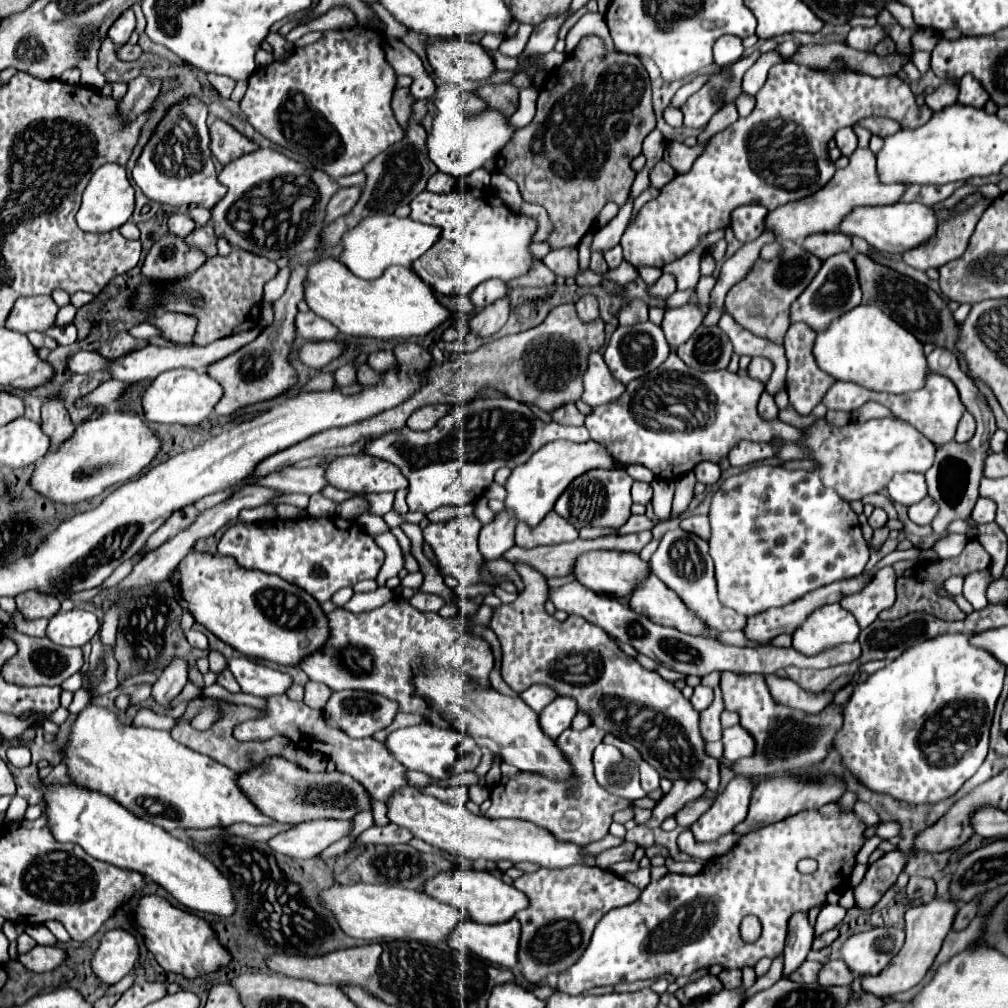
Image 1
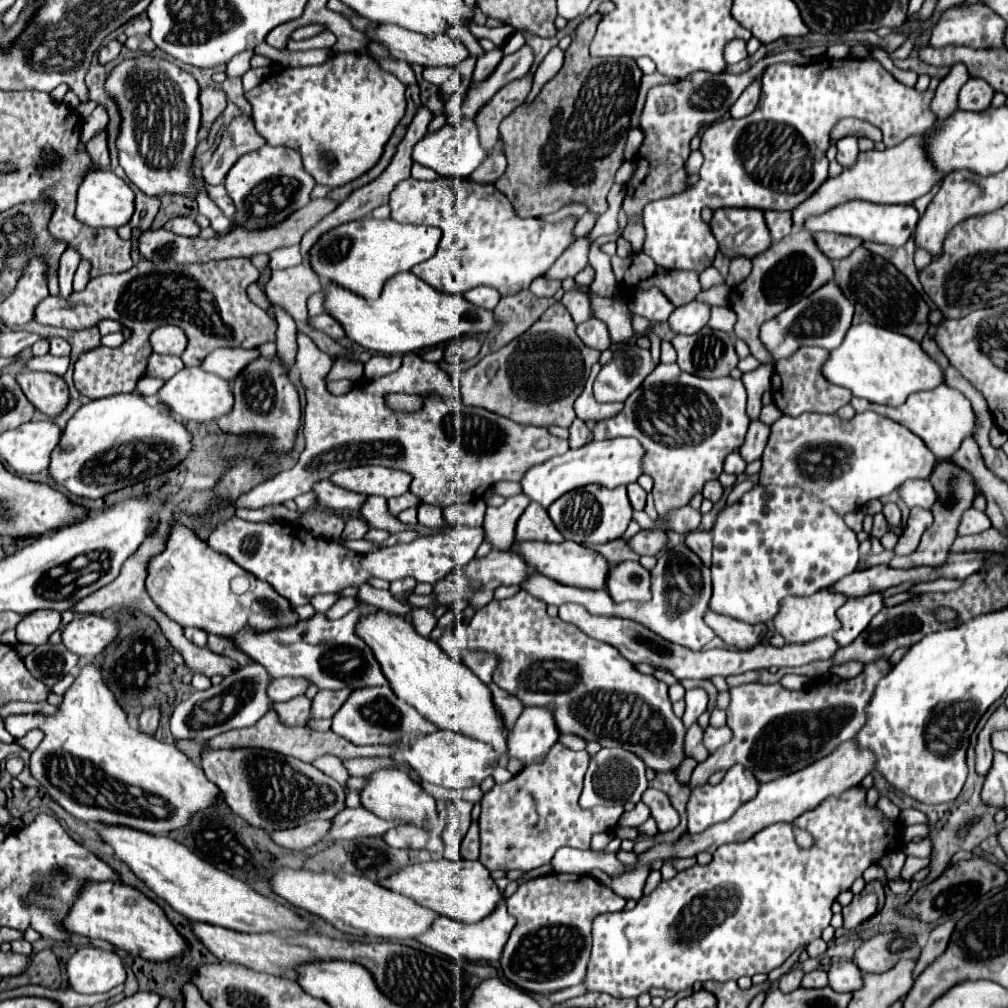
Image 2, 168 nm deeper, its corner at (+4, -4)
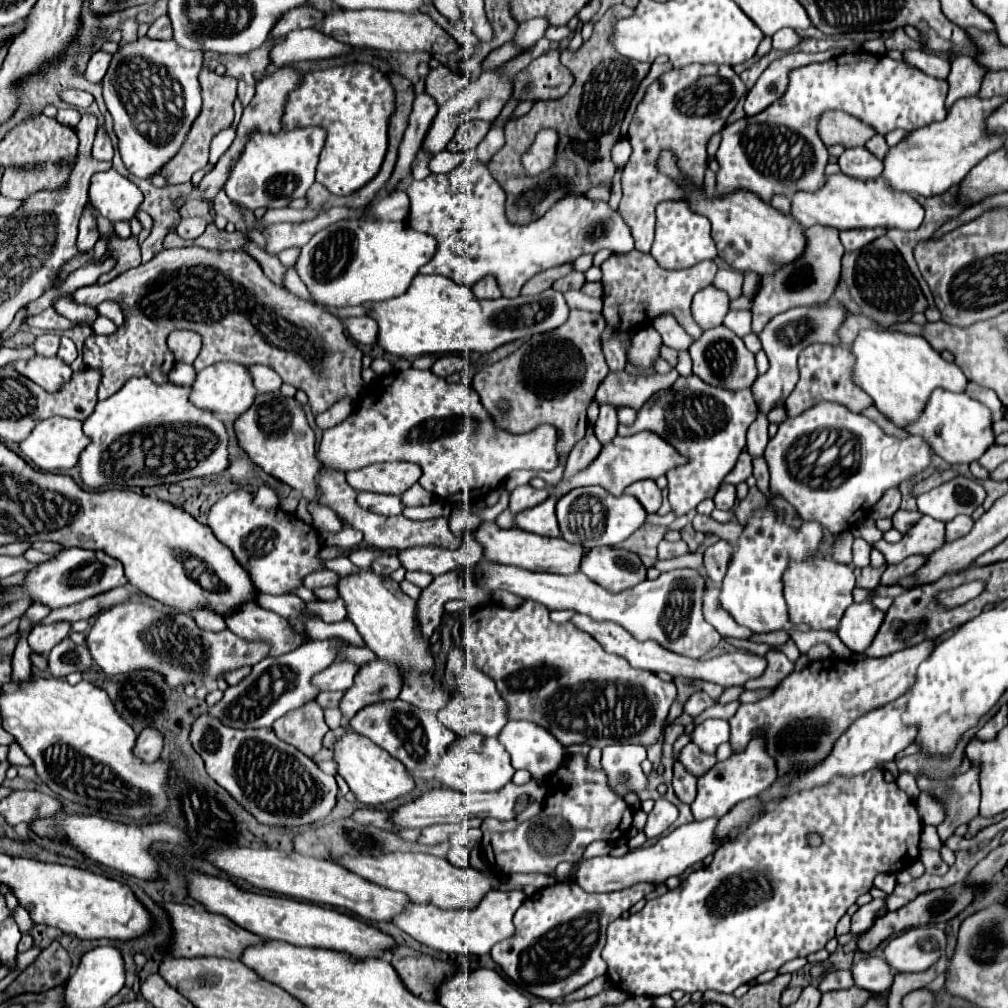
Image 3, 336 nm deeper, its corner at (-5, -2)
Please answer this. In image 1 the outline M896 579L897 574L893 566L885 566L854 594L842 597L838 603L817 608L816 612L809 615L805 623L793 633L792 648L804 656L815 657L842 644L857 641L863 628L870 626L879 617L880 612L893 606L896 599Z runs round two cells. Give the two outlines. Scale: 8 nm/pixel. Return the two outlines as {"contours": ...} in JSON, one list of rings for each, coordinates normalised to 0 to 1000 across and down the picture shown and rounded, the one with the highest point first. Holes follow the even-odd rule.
{"contours":[[[[886,562],[874,563],[854,584],[847,589],[835,592],[831,597],[835,603],[844,607],[853,623],[860,623],[873,607],[883,604],[889,594],[890,569]]],[[[832,598],[811,603],[787,628],[786,643],[798,651],[811,651],[851,635],[855,623]]]]}

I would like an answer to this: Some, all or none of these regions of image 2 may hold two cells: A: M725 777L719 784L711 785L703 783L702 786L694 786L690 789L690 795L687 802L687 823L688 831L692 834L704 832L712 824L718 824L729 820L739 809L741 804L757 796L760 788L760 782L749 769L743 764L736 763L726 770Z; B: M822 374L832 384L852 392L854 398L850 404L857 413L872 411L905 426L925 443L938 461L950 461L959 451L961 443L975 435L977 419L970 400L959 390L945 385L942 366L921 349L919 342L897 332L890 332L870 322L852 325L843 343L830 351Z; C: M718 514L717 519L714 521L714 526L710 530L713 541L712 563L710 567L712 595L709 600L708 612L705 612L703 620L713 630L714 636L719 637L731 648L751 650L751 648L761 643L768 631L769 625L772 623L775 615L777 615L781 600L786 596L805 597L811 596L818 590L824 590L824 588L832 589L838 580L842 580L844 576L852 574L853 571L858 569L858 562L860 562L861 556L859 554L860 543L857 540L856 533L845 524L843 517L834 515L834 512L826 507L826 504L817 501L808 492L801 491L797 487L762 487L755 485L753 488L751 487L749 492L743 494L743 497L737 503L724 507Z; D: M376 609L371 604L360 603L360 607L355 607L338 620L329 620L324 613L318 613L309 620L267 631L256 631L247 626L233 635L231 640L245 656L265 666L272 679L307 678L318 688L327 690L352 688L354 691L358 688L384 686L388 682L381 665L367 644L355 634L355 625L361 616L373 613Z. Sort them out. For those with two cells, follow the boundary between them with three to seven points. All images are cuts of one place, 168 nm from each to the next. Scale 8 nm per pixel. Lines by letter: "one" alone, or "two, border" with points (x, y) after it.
A: one
B: two, border (944, 383), (930, 389), (914, 391), (896, 406), (854, 397)
C: two, border (709, 609), (747, 623), (765, 623), (768, 625)
D: one

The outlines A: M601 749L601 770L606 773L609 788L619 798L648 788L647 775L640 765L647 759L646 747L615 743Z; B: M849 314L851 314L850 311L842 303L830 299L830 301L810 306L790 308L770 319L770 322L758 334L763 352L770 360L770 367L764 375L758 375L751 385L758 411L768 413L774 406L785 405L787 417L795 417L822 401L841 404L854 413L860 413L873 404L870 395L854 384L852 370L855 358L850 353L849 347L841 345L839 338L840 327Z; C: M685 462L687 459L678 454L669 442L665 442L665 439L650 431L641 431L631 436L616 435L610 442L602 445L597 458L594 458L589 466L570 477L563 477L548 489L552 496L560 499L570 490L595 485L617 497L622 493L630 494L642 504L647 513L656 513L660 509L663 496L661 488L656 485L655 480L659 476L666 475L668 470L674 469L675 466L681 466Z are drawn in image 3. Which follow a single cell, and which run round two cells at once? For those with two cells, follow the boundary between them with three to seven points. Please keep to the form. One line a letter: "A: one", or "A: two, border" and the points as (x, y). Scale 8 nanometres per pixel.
A: one
B: two, border (840, 345), (814, 342), (801, 351), (796, 363), (798, 379), (785, 398), (785, 404)
C: two, border (654, 481), (648, 478), (638, 479), (633, 481), (624, 492)

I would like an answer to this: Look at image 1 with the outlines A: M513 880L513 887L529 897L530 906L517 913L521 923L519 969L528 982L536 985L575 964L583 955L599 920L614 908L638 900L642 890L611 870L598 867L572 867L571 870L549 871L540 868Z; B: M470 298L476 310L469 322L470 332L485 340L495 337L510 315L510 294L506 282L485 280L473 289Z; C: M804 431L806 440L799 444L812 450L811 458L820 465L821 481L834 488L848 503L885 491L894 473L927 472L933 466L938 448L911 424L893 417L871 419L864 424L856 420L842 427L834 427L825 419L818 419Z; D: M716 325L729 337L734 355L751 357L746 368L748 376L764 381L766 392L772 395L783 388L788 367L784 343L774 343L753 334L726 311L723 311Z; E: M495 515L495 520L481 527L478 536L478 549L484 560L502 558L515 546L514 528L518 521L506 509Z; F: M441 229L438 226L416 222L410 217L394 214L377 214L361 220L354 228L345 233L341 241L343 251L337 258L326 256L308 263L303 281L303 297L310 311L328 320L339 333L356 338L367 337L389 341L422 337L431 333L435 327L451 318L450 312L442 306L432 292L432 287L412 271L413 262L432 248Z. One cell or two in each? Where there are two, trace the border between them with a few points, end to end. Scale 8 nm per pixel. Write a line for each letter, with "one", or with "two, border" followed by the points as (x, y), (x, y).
A: one
B: two, border (507, 293), (491, 303), (476, 311)
C: one
D: two, border (751, 357), (753, 355), (764, 355), (773, 364), (767, 383)
E: one
F: two, border (337, 258), (354, 275), (363, 279), (373, 279), (392, 265), (410, 268)

